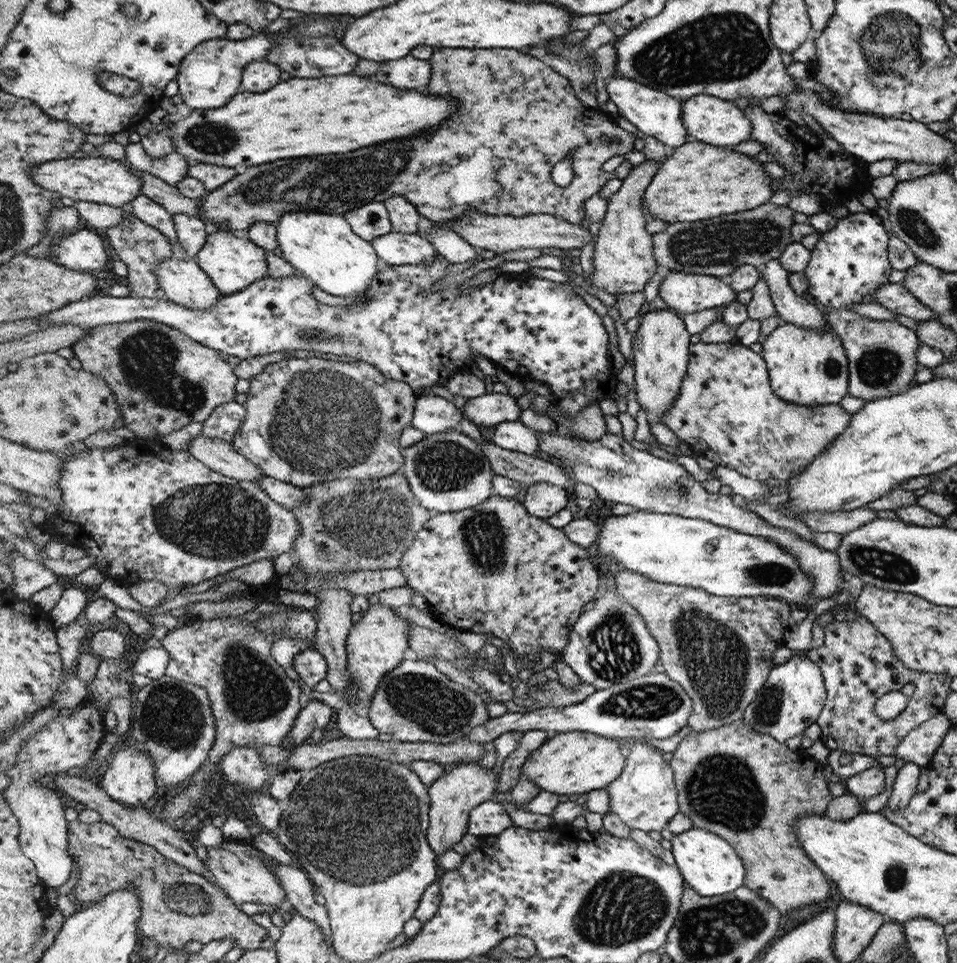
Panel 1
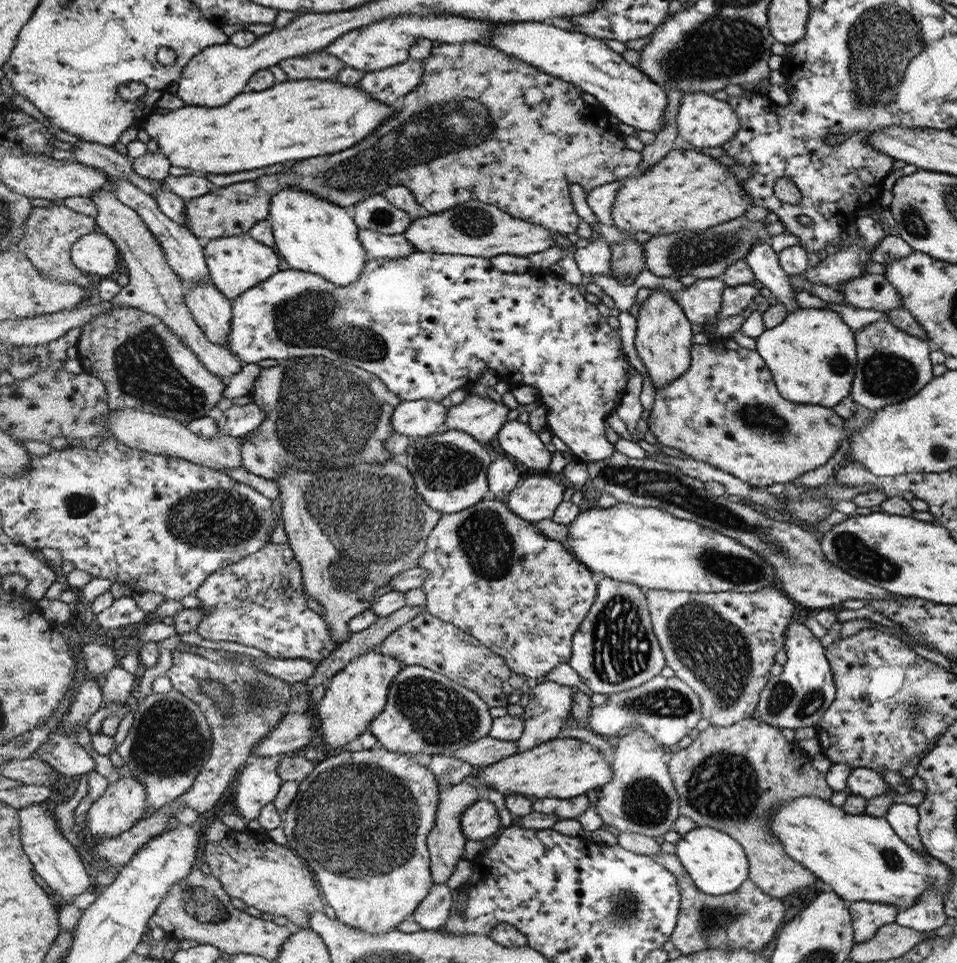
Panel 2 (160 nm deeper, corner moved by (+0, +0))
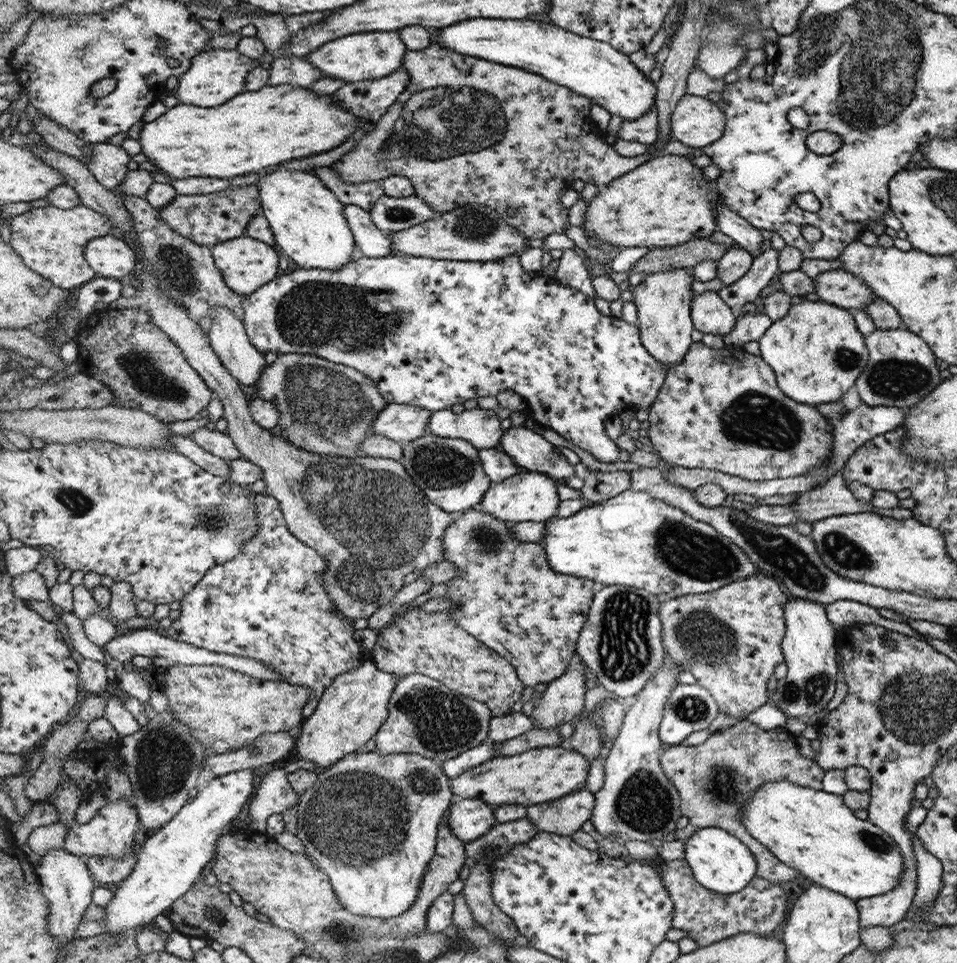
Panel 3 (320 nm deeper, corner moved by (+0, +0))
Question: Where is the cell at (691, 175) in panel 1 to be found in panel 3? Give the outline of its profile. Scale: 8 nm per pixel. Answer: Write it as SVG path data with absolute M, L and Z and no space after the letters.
M669 154L649 160L623 177L600 187L597 195L588 203L582 227L589 238L597 238L620 250L633 246L647 249L653 246L678 246L690 240L707 238L718 230L716 216L720 205L722 198L719 191L714 182L703 174L702 167L696 166L685 156Z

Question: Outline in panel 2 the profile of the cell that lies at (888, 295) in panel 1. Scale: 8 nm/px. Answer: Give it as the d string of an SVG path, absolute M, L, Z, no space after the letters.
M866 273L862 277L853 278L853 281L848 281L839 289L845 304L852 308L880 310L886 313L895 308L903 308L898 291L884 275Z

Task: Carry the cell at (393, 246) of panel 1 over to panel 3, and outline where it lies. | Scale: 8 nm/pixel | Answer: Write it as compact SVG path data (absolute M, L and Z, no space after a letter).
M349 204L345 206L344 213L354 234L355 246L358 246L366 257L380 258L392 254L394 243L386 232L375 225L367 210Z

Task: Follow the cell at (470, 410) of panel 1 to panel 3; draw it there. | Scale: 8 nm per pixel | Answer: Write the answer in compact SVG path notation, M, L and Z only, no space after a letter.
M479 406L476 409L464 409L459 414L454 413L452 409L431 412L427 432L442 438L464 438L478 449L497 448L504 433L496 415L496 409L481 409Z

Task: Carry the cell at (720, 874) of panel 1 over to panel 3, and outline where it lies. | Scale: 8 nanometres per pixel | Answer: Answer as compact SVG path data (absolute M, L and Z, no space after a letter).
M708 827L697 829L685 843L685 858L692 869L695 879L708 890L720 894L734 894L748 886L748 883L758 875L754 860L747 843L736 838L731 831L723 827Z

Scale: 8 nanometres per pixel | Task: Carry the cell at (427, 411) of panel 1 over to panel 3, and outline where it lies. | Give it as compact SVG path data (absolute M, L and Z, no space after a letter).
M391 403L380 412L371 426L372 434L385 436L401 444L428 434L431 410L409 404Z

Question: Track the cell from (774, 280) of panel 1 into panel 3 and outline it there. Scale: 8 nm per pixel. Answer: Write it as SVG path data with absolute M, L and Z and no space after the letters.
M724 204L719 206L716 219L718 230L733 238L738 246L747 250L754 258L763 252L761 246L764 239L760 230L754 228Z

